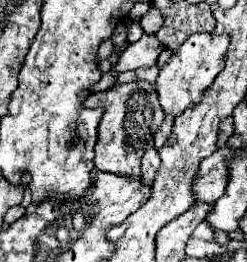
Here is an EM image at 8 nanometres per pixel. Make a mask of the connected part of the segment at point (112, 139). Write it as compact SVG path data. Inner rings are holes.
M132 81L132 83L126 83L126 85L116 85L116 87L112 87L110 91L102 91L102 93L90 95L90 97L86 99L84 107L102 107L102 109L104 109L102 121L100 121L100 125L98 125L98 139L96 139L96 145L94 145L94 153L96 153L96 155L94 155L94 167L96 167L98 171L104 171L104 173L116 173L116 175L140 177L140 159L142 159L142 155L144 155L146 149L152 149L152 147L154 147L154 135L156 135L156 131L158 131L158 127L160 127L160 123L162 123L162 119L164 119L164 111L162 111L162 105L158 103L158 93L156 93L154 85L148 83L148 81ZM118 151L138 151L138 153L142 151L142 155L130 155L130 159L126 159L126 157L118 157Z

